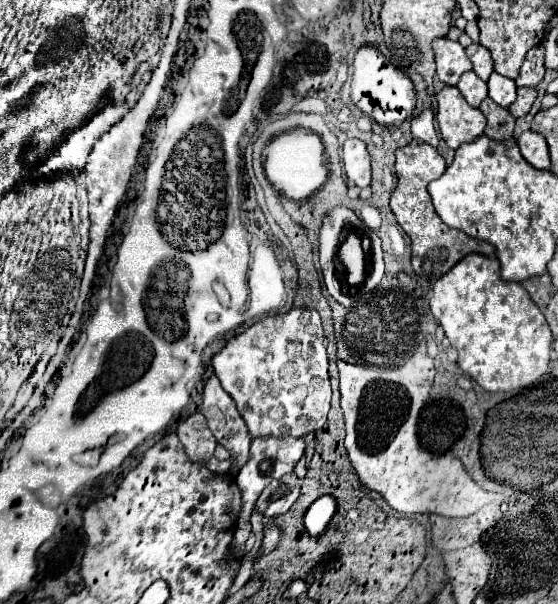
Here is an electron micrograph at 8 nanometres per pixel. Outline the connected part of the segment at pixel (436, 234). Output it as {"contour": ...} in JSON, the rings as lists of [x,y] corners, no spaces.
{"contour":[[[428,143],[406,145],[396,151],[398,185],[390,195],[390,209],[392,209],[398,225],[406,231],[406,235],[412,241],[412,269],[416,271],[416,275],[426,277],[430,283],[434,283],[438,277],[446,275],[462,257],[466,257],[470,253],[494,257],[494,247],[490,243],[472,239],[466,233],[444,225],[442,219],[438,217],[438,213],[434,211],[426,185],[432,179],[438,179],[444,173],[444,169],[446,169],[446,161]]]}

